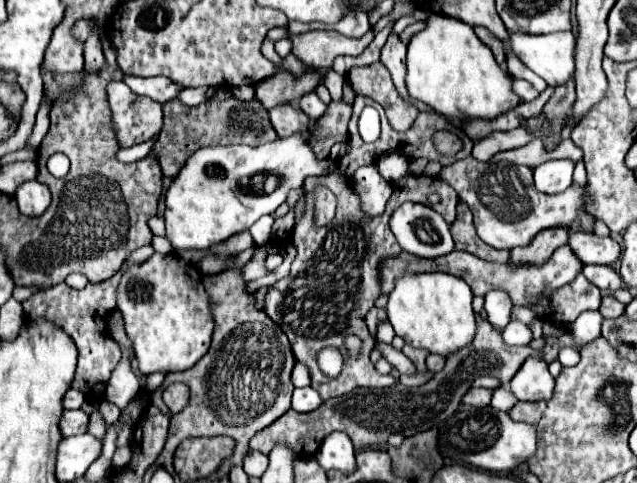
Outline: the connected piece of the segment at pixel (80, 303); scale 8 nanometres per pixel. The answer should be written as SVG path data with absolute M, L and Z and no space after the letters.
M120 269L111 279L99 285L89 283L81 291L71 289L67 283L59 283L51 289L37 291L27 301L23 301L23 311L27 315L27 321L47 319L51 323L57 323L69 337L75 339L75 345L79 349L79 363L77 363L77 373L71 387L91 397L95 395L95 389L97 389L97 399L103 399L109 375L115 363L119 361L119 345L109 337L105 317L111 309L115 309L115 287L122 274L123 271Z

